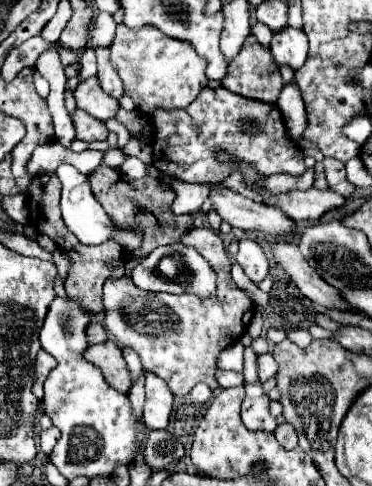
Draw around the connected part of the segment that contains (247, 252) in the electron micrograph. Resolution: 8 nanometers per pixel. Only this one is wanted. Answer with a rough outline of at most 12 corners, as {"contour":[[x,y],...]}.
{"contour":[[250,238],[238,240],[236,262],[252,282],[268,274],[262,246]]}

